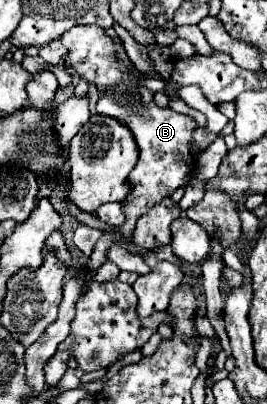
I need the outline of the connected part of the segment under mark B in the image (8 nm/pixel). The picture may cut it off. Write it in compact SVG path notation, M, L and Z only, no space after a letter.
M74 26L60 36L60 42L68 48L68 62L72 64L72 68L84 80L98 86L100 100L96 104L96 112L116 116L116 118L120 118L120 122L130 126L132 134L136 134L136 144L140 148L138 164L134 166L134 170L128 176L128 182L132 184L132 192L124 200L126 222L112 234L104 234L98 240L94 252L90 254L90 258L86 262L88 270L96 272L98 266L102 266L106 260L108 246L114 246L112 238L116 238L116 234L124 234L130 240L136 220L144 212L148 212L156 202L160 202L166 196L172 196L174 190L178 190L180 186L184 186L190 180L192 170L194 170L194 156L190 154L188 144L192 140L192 130L196 128L196 120L186 114L178 114L170 108L166 108L166 110L158 108L152 100L154 92L144 88L140 84L140 80L136 76L132 76L132 72L122 62L118 62L112 38L106 36L100 26Z

